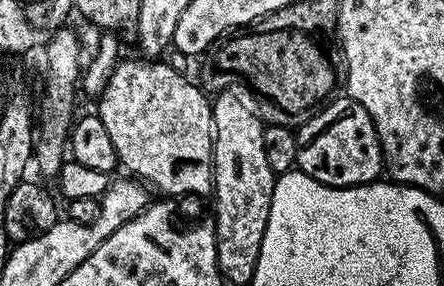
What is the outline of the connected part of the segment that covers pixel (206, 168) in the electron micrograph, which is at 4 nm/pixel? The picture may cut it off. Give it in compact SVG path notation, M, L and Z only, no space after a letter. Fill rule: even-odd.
M139 59L140 61L121 60L117 67L114 68L114 74L111 75L109 83L102 91L100 98L97 100L98 107L96 113L102 118L104 129L108 129L108 137L112 137L112 145L116 145L119 164L124 168L127 167L129 174L134 179L149 185L155 191L163 191L163 196L174 197L170 195L206 195L211 194L214 185L214 108L211 100L206 99L206 95L190 79L185 79L180 72L168 64L166 61L153 61L150 59Z

